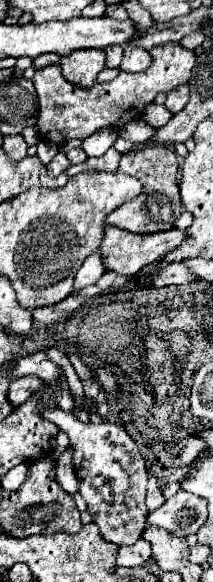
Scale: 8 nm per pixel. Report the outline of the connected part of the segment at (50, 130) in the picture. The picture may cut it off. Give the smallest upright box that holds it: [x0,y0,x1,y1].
[33,43,195,143]

